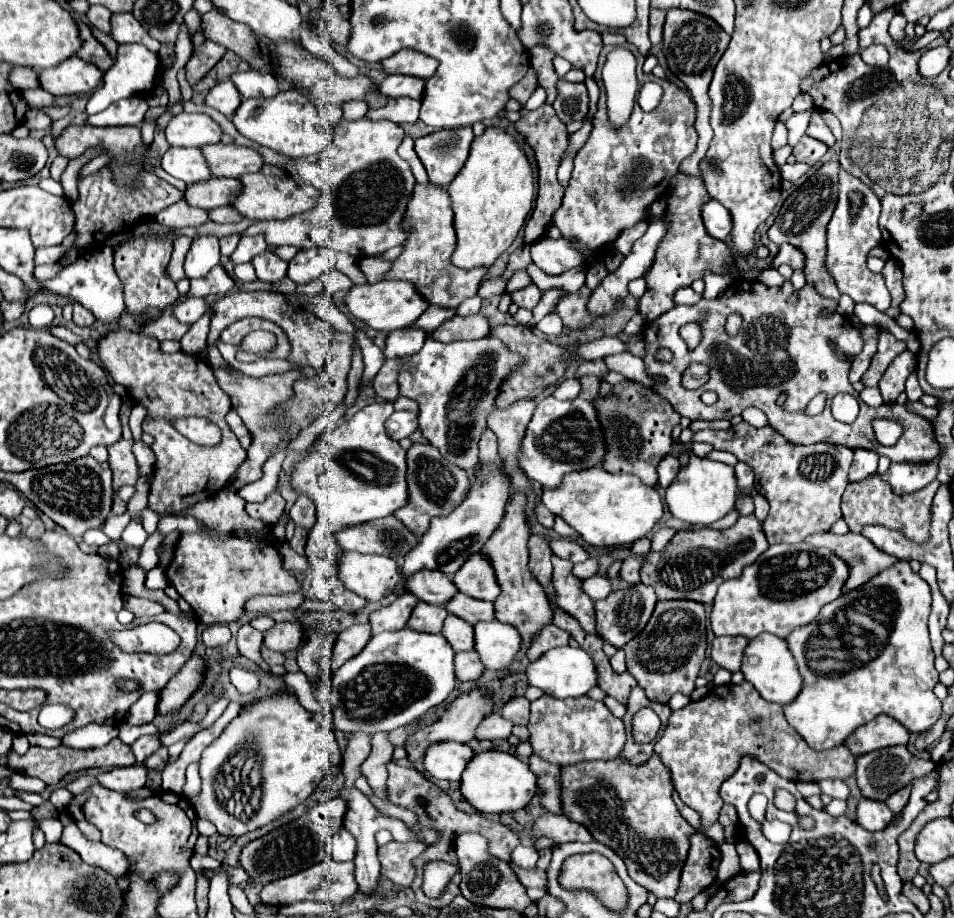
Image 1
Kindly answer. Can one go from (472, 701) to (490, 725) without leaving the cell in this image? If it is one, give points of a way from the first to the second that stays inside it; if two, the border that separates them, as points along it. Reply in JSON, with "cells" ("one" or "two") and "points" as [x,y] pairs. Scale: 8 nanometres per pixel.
{"cells":"two","points":[[475,742],[475,728],[478,728],[478,725],[481,723],[481,720],[483,720],[485,716],[488,716],[492,711]]}

